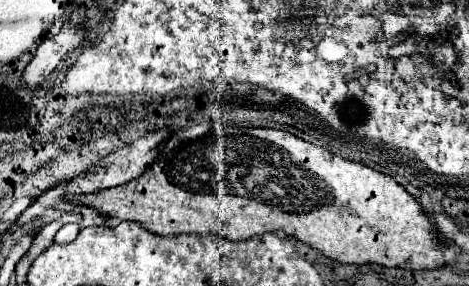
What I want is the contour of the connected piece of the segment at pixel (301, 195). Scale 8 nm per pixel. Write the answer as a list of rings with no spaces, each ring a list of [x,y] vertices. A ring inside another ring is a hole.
[[[239,128],[235,134],[205,134],[167,148],[135,180],[93,194],[69,196],[67,202],[141,224],[161,236],[219,234],[247,240],[265,232],[283,232],[343,264],[379,264],[403,270],[435,270],[445,266],[441,238],[419,202],[391,176],[335,156],[285,130]]]

